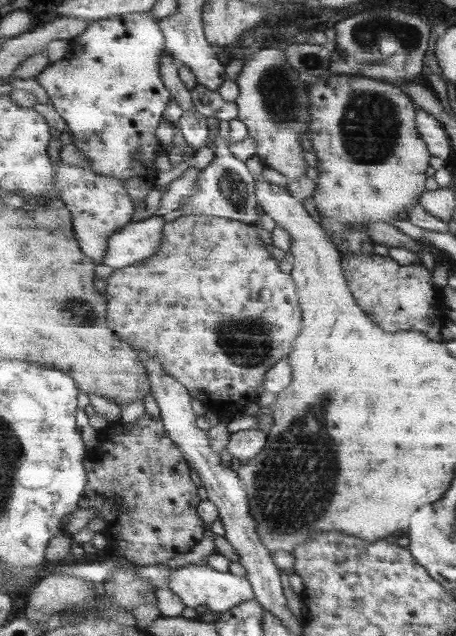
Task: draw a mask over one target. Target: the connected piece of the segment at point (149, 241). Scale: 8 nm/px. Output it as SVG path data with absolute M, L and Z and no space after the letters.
M158 215L130 222L112 237L104 264L118 270L155 257L163 246L167 222L165 216Z

